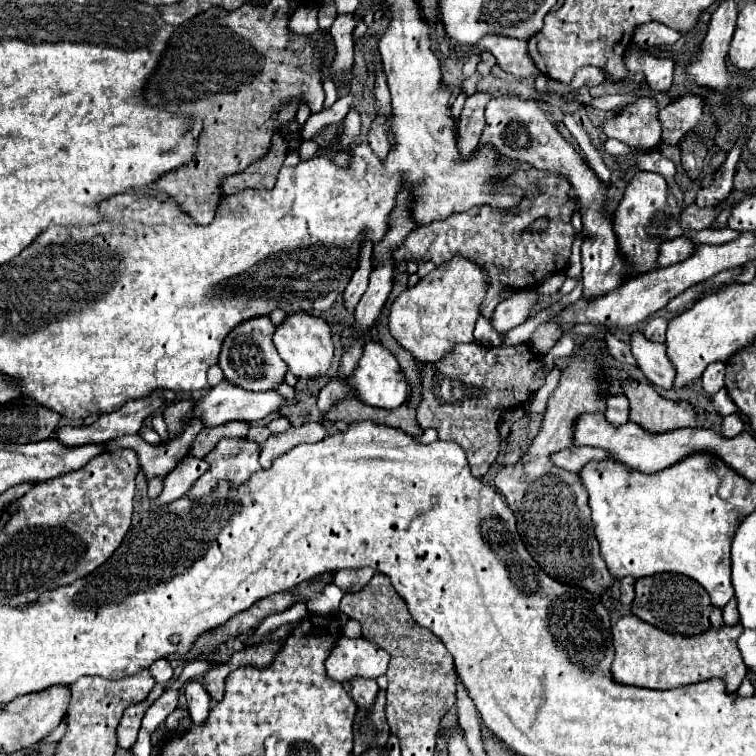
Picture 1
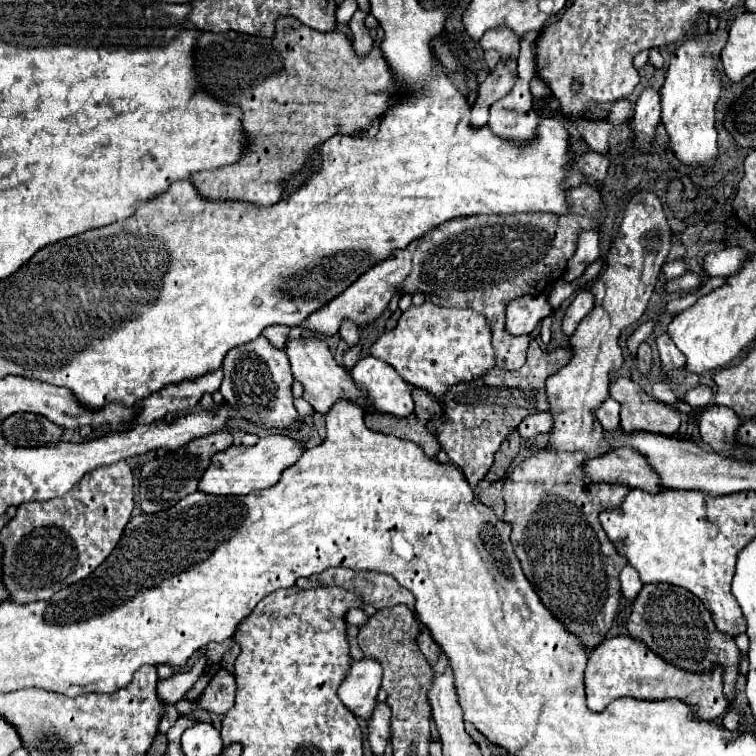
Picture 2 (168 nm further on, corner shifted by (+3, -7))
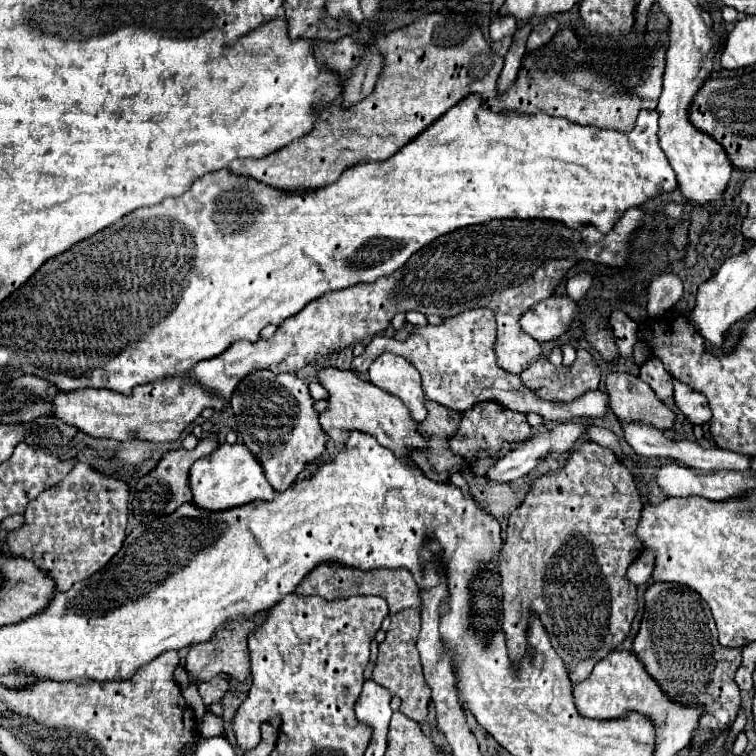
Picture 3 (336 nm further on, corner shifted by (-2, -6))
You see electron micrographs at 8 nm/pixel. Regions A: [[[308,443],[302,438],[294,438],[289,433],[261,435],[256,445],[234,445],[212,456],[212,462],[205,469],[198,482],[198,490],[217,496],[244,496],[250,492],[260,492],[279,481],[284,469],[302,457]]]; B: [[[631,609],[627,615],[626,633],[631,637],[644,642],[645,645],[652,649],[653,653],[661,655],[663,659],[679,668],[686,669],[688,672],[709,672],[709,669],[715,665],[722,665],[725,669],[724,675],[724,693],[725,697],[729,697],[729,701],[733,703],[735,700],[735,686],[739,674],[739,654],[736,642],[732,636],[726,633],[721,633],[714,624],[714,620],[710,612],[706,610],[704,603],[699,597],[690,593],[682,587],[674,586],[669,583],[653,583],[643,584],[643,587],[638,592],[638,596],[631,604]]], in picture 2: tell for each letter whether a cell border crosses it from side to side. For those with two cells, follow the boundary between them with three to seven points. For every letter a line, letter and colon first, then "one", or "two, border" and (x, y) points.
A: one
B: one

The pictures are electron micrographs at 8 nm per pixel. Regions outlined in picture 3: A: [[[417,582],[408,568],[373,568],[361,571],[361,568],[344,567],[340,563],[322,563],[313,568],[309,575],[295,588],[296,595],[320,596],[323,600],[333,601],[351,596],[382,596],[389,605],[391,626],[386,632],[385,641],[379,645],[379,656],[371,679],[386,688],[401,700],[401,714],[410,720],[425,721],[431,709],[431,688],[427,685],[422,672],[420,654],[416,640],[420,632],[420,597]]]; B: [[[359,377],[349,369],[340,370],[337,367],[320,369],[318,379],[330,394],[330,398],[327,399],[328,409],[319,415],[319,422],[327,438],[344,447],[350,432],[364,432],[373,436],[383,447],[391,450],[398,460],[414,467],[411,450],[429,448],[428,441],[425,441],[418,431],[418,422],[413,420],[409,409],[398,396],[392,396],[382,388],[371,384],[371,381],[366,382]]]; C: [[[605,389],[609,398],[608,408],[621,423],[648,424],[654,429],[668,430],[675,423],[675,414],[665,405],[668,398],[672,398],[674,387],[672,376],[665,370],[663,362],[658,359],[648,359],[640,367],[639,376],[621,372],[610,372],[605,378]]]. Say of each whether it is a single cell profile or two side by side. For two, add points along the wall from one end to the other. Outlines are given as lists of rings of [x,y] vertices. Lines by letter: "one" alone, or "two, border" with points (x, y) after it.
A: two, border (419, 609), (407, 607), (390, 615)
B: one
C: two, border (639, 376), (651, 389), (663, 403)

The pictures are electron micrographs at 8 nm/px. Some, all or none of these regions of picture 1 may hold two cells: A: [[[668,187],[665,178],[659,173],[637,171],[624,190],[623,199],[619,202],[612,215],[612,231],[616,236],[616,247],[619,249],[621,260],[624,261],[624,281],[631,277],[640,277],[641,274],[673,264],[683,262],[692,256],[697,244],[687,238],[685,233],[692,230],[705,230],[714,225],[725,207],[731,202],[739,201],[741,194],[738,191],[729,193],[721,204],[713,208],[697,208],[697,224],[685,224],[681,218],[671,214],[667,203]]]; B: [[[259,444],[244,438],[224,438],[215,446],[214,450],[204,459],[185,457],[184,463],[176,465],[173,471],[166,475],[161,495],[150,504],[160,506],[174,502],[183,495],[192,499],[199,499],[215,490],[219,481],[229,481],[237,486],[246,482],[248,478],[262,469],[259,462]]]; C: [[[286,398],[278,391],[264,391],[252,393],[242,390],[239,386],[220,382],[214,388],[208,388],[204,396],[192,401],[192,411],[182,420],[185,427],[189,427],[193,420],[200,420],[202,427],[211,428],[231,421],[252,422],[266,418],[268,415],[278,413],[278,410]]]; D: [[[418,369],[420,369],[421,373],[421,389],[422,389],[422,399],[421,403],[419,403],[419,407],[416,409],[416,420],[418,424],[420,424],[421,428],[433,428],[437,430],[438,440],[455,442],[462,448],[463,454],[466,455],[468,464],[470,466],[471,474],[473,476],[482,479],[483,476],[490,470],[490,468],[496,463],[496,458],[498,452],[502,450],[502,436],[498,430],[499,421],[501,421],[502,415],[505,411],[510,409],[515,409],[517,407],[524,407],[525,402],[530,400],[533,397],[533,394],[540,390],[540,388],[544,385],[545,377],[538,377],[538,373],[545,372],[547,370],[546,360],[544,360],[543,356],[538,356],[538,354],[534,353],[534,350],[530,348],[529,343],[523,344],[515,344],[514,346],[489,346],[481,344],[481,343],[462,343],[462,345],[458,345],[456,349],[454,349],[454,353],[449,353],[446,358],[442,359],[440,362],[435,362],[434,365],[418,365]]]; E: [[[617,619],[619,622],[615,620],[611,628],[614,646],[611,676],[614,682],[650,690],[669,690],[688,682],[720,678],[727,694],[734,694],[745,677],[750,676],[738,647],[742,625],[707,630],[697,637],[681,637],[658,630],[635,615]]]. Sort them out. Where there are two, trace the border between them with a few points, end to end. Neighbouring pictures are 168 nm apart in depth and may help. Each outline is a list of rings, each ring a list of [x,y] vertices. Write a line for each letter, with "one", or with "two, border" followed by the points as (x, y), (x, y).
A: two, border (684, 235), (678, 235), (670, 240), (666, 240), (661, 245), (657, 256), (658, 266)
B: two, border (204, 458), (209, 467), (192, 484), (186, 494)
C: one
D: one
E: one

